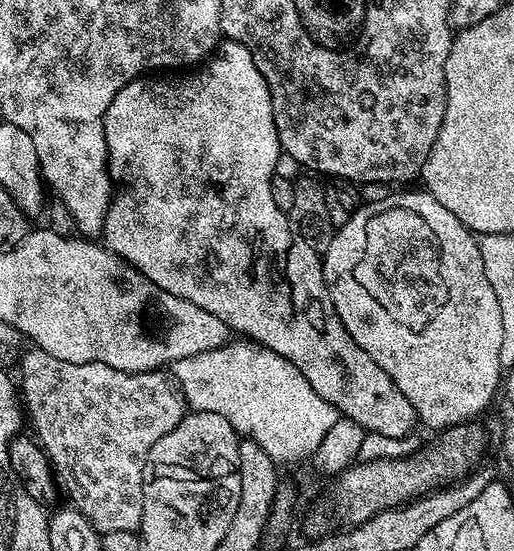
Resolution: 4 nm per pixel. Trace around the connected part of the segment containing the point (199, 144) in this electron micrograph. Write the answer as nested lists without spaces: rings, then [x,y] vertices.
[[[224,39],[213,55],[198,70],[188,71],[186,74],[171,74],[166,80],[166,75],[151,74],[146,78],[140,78],[129,82],[109,102],[109,110],[105,114],[105,142],[107,143],[107,170],[111,173],[112,181],[118,187],[114,189],[111,205],[107,211],[101,240],[110,252],[114,252],[123,262],[132,264],[137,272],[157,285],[161,291],[168,291],[179,299],[191,302],[207,310],[222,322],[228,324],[232,333],[254,342],[260,348],[275,351],[281,358],[287,359],[297,367],[301,374],[308,379],[309,385],[325,400],[336,408],[340,417],[357,422],[364,432],[376,432],[385,434],[388,438],[401,439],[410,437],[414,428],[417,428],[417,417],[409,398],[397,390],[393,378],[365,354],[357,342],[345,330],[341,318],[331,301],[331,295],[327,289],[327,283],[323,277],[323,262],[320,253],[312,245],[306,242],[297,242],[296,233],[289,219],[288,213],[282,212],[273,202],[273,182],[276,173],[278,158],[281,153],[277,126],[273,120],[273,102],[269,98],[269,86],[257,70],[257,62],[253,62],[253,54],[243,44],[235,40]]]

